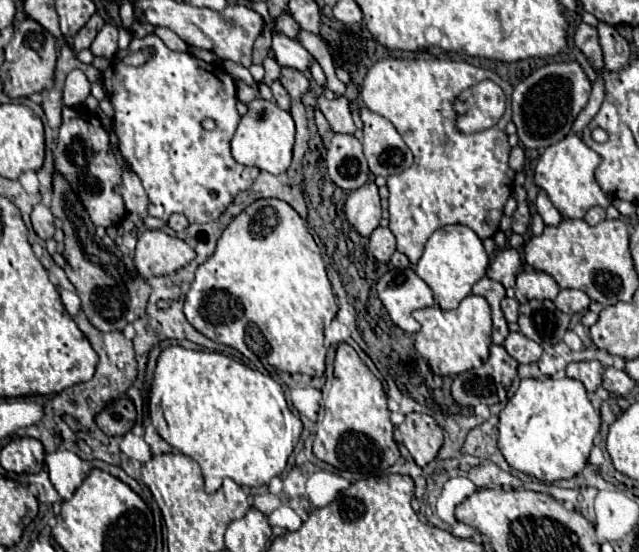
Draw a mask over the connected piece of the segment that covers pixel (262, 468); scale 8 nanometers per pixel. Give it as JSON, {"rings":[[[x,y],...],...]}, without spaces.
{"rings":[[[169,346],[157,358],[149,397],[151,423],[165,442],[197,460],[207,492],[217,492],[225,478],[235,480],[239,486],[259,488],[285,470],[287,458],[303,430],[300,419],[292,416],[286,408],[283,390],[271,376],[251,370],[219,352]]]}

